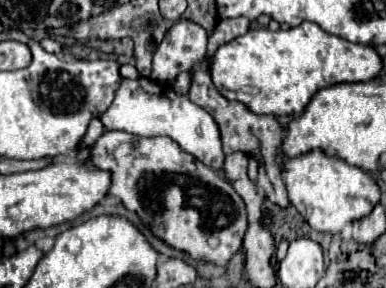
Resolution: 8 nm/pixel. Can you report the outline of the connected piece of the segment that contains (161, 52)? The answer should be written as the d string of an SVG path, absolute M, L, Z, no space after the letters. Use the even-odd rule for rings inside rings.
M179 20L173 24L155 50L155 66L150 76L153 82L165 84L175 80L177 74L193 70L193 66L199 64L207 54L207 38L209 34L205 28L197 26L195 22Z

